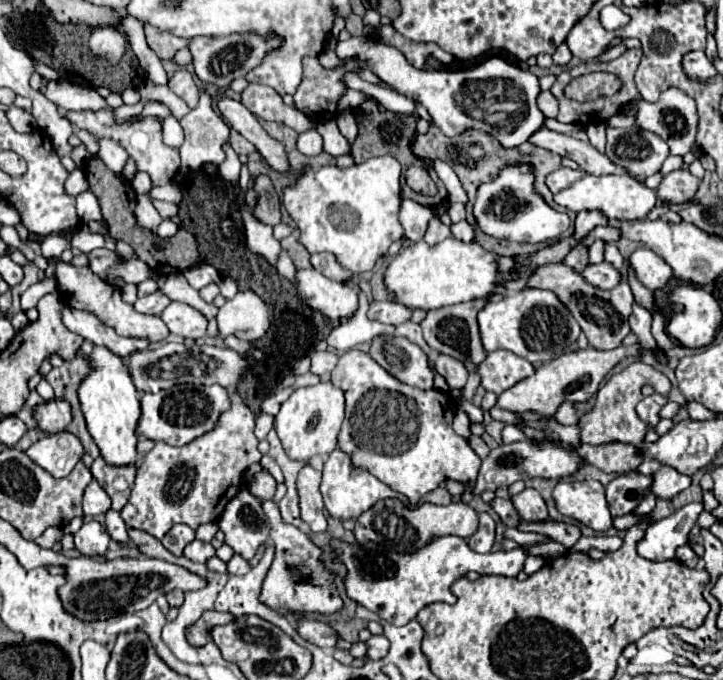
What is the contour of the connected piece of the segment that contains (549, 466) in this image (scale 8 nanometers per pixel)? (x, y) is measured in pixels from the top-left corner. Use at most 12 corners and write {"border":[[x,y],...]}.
{"border":[[533,440],[501,444],[483,458],[473,494],[517,480],[565,478],[575,450]]}

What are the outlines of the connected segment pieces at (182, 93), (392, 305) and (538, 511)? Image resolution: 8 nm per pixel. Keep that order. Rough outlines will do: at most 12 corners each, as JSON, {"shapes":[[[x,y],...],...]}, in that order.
{"shapes":[[[179,68],[167,86],[187,102],[197,106],[197,86],[193,72]],[[395,300],[371,302],[369,320],[399,326],[411,310]],[[535,488],[511,496],[521,520],[547,520],[547,506]]]}

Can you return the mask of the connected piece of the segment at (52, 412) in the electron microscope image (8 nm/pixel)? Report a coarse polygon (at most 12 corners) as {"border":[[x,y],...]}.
{"border":[[49,400],[35,418],[47,434],[67,430],[71,406]]}

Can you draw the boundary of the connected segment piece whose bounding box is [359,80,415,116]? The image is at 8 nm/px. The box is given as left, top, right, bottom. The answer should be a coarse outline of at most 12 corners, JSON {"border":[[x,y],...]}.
{"border":[[359,80],[359,90],[375,96],[391,112],[415,114],[413,100]]}

